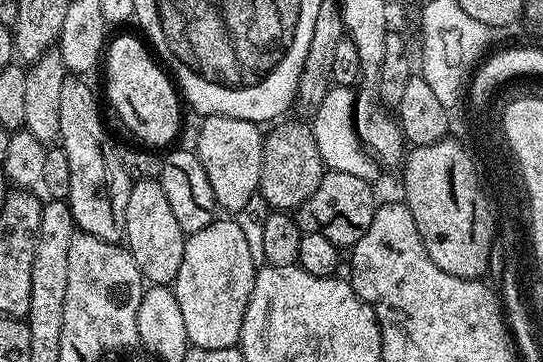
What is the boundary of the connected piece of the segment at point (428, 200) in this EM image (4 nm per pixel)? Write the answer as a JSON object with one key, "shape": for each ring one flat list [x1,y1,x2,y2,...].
{"shape":[[451,137,432,145,410,147,400,164,406,208,416,221,426,255,452,277,482,279,490,267,490,242,496,239,496,223,482,207,482,195,474,179,475,157]]}

